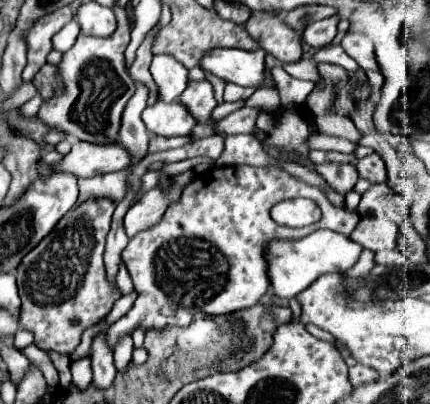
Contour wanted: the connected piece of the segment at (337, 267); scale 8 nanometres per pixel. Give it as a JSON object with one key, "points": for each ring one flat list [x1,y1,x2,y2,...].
{"points":[[318,229,302,239,272,239,266,247,266,263,268,263,268,281,270,291,278,297,292,299,296,293,306,289,316,277,324,273,346,273,356,261,362,251,362,245,354,243,350,237,330,231]]}

